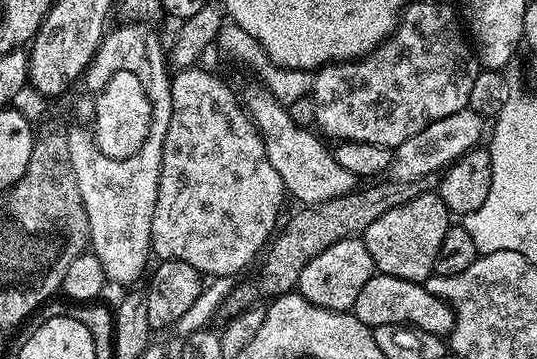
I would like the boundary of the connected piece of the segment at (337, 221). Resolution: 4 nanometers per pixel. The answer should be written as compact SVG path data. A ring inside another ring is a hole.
M420 177L410 181L390 181L391 183L379 183L383 181L375 181L372 187L360 186L358 189L350 191L348 195L342 195L336 199L330 199L324 203L313 203L310 205L300 206L299 212L288 221L284 222L278 228L277 234L270 240L269 246L266 248L265 254L262 256L263 268L259 271L259 283L243 283L235 285L229 293L222 305L222 310L228 316L236 315L244 311L245 308L258 304L262 295L266 297L278 297L296 290L299 274L301 269L305 269L305 265L313 257L317 257L317 253L321 253L321 249L329 249L329 245L333 245L333 241L338 239L349 239L352 237L362 236L366 227L373 225L373 221L377 221L377 217L381 217L381 213L389 213L389 209L393 209L397 205L401 205L405 201L409 201L413 197L424 194L428 190L426 178Z

